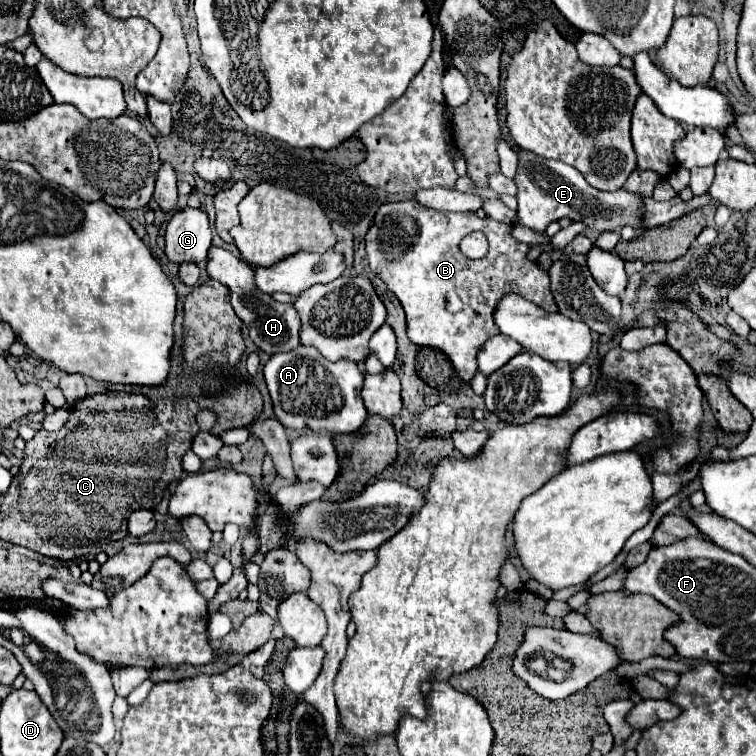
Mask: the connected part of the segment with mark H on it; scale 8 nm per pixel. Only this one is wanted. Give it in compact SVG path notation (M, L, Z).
M210 247L206 261L208 261L206 273L230 289L230 303L236 315L248 327L250 339L258 345L260 351L272 355L280 351L292 351L300 345L298 337L300 317L296 309L290 303L276 303L268 293L258 293L258 287L254 285L254 269L248 263L240 261L236 255L232 255L228 249L222 247Z

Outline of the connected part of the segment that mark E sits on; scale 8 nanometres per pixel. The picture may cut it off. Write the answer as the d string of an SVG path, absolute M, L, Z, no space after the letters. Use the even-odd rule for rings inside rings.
M518 151L518 173L514 175L514 183L518 187L518 217L516 221L536 229L546 231L552 221L560 217L570 217L572 221L584 221L594 231L614 231L620 227L640 227L640 207L642 197L626 193L624 189L616 191L598 191L586 183L586 179L570 165L554 159L538 157L530 151Z

